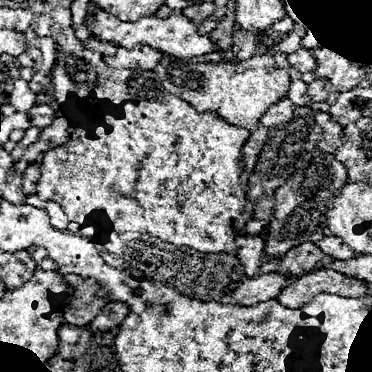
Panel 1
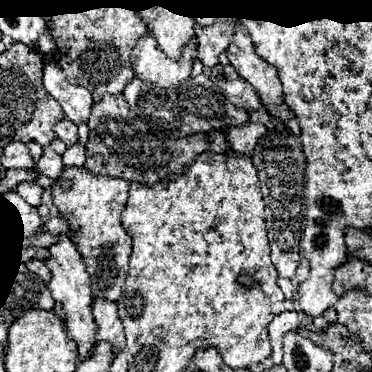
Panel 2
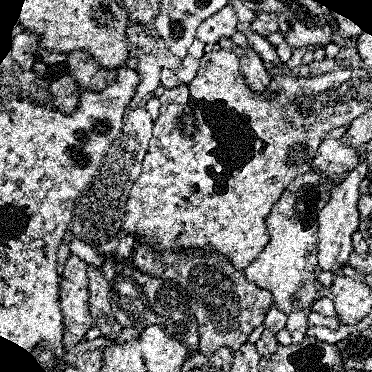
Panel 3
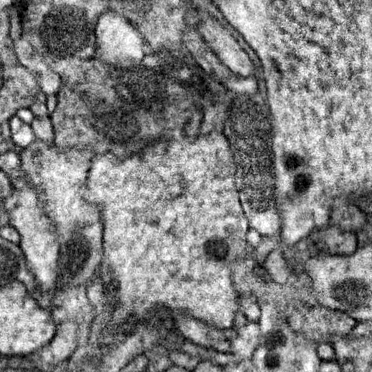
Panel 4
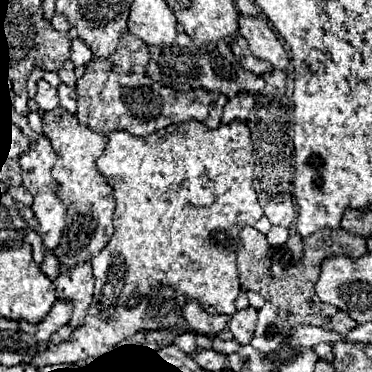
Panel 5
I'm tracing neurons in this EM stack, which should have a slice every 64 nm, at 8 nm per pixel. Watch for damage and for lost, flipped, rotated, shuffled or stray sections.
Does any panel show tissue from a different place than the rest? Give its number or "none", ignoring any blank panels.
none

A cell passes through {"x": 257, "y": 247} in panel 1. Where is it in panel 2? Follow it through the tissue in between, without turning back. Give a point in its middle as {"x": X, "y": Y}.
{"x": 243, "y": 138}

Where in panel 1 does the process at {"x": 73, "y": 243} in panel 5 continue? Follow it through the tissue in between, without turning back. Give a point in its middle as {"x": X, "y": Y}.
{"x": 239, "y": 94}

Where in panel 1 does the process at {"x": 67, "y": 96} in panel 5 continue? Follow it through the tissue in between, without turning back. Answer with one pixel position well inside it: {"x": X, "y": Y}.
{"x": 297, "y": 93}

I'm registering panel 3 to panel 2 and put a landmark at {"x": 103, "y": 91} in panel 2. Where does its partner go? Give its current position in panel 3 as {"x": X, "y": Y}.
{"x": 216, "y": 363}

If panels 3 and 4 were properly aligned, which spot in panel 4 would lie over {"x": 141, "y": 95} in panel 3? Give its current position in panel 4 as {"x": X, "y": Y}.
{"x": 274, "y": 246}

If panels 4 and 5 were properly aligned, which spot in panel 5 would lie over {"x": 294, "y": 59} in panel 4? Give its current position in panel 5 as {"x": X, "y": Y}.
{"x": 326, "y": 56}

